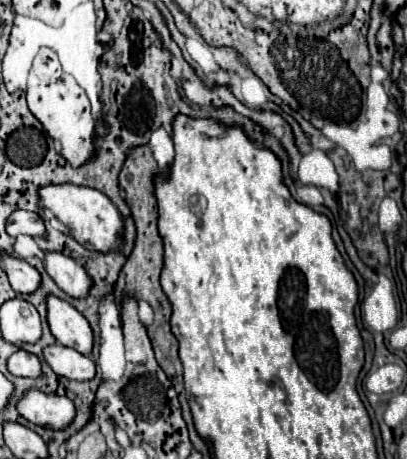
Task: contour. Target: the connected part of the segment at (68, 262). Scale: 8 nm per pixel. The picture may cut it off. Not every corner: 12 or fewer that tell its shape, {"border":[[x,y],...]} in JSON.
{"border":[[45,251],[49,277],[71,297],[85,297],[91,279],[75,259]]}

